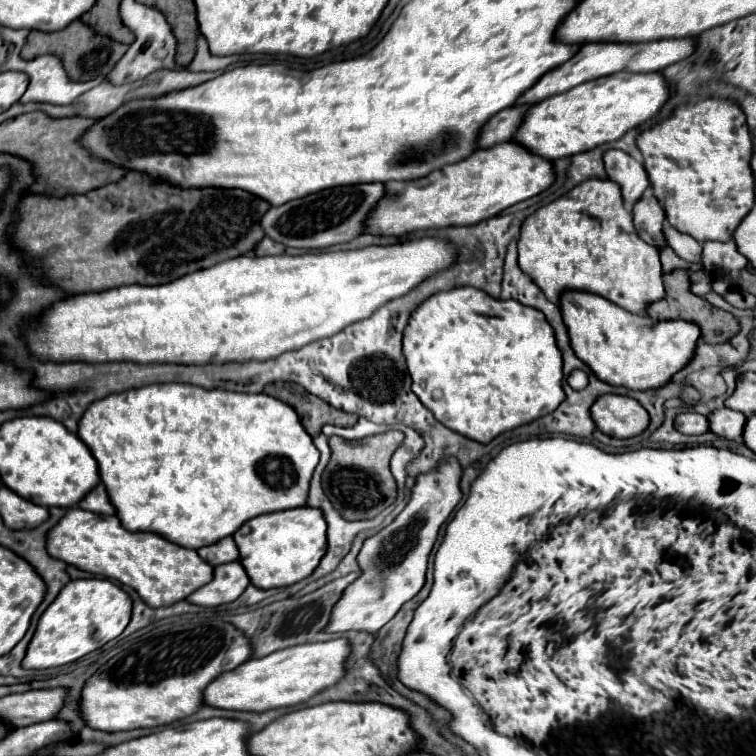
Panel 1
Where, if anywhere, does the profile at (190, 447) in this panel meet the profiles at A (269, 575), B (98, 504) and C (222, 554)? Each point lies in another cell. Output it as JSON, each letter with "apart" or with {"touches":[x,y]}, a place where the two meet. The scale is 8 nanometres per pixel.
{"A":{"touches":[266,513]},"B":{"touches":[109,497]},"C":{"touches":[215,543]}}

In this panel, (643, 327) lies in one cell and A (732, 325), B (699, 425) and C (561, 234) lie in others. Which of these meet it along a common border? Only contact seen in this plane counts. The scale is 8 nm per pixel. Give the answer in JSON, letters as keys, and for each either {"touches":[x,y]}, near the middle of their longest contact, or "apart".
{"A":{"touches":[679,319]},"B":"apart","C":{"touches":[605,298]}}

